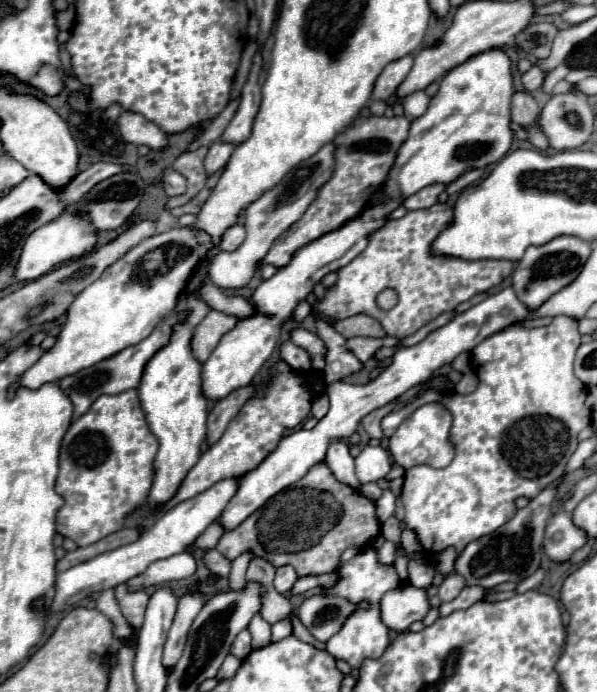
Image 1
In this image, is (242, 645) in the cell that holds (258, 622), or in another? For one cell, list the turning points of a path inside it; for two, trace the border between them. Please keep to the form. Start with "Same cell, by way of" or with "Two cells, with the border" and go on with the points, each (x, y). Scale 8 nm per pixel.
Two cells, with the border (248, 628), (251, 631), (252, 636), (252, 649)

